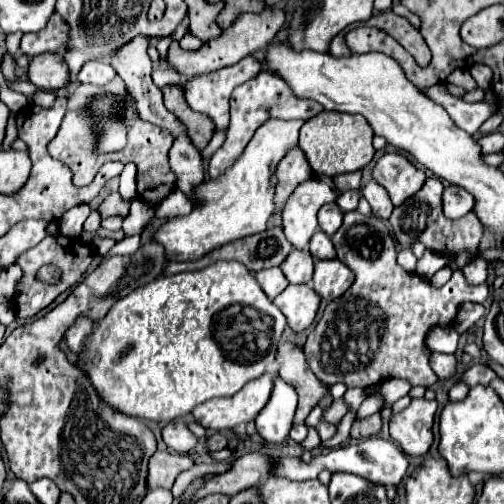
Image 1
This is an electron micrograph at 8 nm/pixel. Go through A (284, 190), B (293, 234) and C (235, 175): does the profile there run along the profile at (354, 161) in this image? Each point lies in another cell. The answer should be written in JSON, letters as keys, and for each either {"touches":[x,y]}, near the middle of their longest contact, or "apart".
{"A":{"touches":[306,159]},"B":{"touches":[323,174]},"C":{"touches":[298,133]}}

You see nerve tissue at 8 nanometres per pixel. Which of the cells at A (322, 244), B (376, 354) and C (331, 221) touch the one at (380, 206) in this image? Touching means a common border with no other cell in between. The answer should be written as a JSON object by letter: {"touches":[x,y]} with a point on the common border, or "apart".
{"A":"apart","B":{"touches":[379,218]},"C":"apart"}

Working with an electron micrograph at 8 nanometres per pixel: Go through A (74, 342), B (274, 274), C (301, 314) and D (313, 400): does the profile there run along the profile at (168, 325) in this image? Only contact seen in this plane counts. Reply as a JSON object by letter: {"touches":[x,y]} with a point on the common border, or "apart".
{"A":{"touches":[85,338]},"B":{"touches":[261,288]},"C":{"touches":[281,312]},"D":{"touches":[277,348]}}

